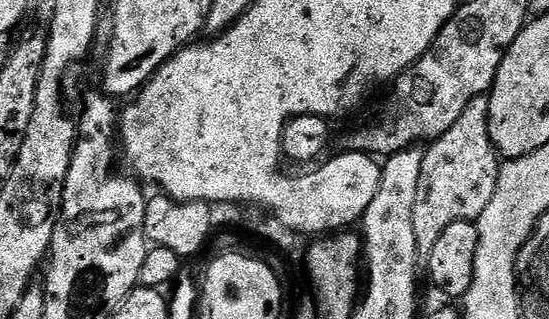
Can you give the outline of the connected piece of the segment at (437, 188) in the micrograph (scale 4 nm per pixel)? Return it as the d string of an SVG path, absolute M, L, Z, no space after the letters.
M487 96L469 100L453 128L423 150L417 204L413 208L413 232L417 232L420 255L433 252L433 244L441 240L449 224L478 220L489 200L493 200L493 192L497 192L501 155L489 136L490 103Z

